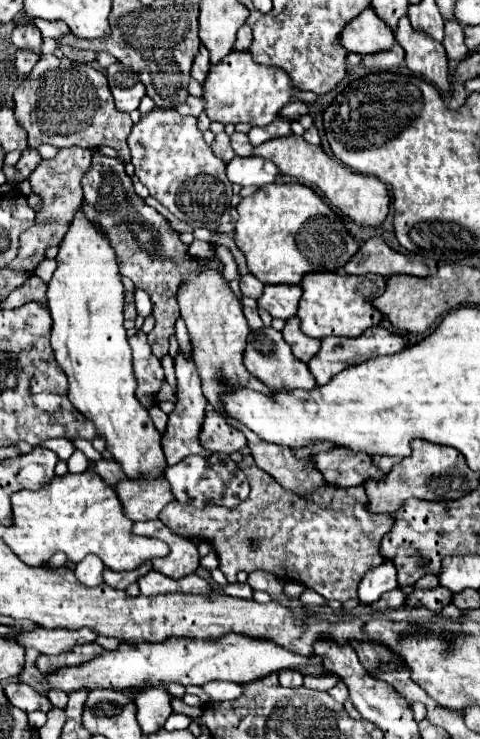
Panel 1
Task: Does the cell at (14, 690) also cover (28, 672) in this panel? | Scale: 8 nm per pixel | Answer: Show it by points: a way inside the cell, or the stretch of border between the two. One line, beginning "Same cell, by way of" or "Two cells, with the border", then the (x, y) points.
Two cells, with the border (18, 680), (21, 683), (33, 686), (33, 689), (36, 689), (41, 695), (46, 695)

